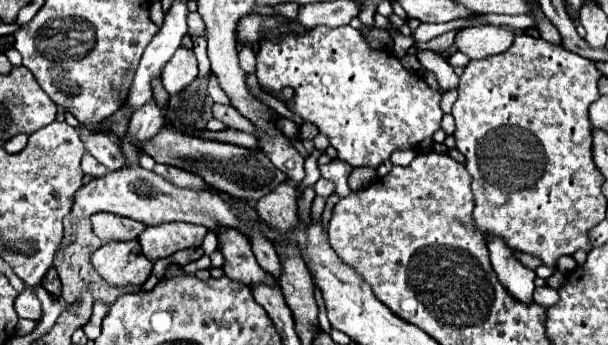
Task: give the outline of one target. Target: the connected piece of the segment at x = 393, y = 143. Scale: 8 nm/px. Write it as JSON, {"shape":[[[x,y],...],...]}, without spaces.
{"shape":[[[351,25],[337,29],[317,27],[309,29],[305,35],[281,35],[279,41],[261,41],[255,75],[259,85],[271,93],[291,87],[293,97],[291,101],[285,101],[289,111],[303,121],[317,125],[319,133],[327,135],[331,147],[339,151],[339,159],[351,167],[379,167],[393,151],[415,149],[441,127],[441,93],[431,89],[421,75],[407,71],[391,51],[371,49],[367,39]]]}

